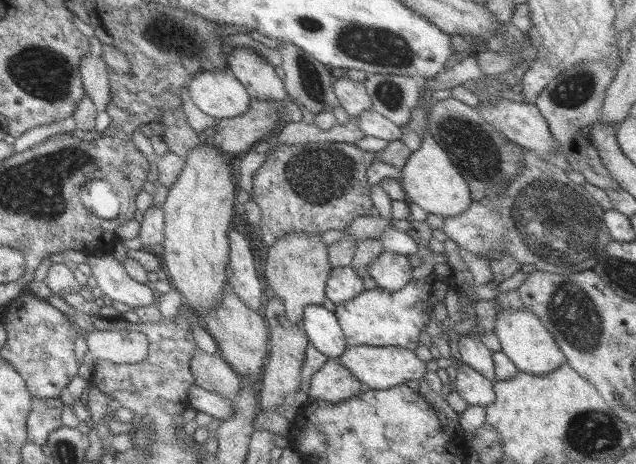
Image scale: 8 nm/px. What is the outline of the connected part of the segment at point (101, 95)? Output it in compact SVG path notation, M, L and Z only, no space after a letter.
M88 53L81 60L80 74L83 90L95 105L96 111L105 112L111 100L108 66L102 58Z

